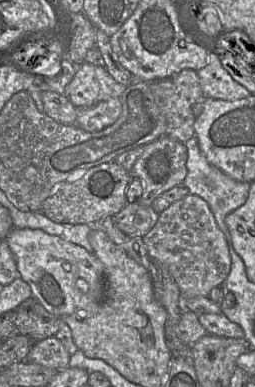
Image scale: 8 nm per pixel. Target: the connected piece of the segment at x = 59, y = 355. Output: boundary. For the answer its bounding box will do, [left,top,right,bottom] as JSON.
[26,336,70,371]

